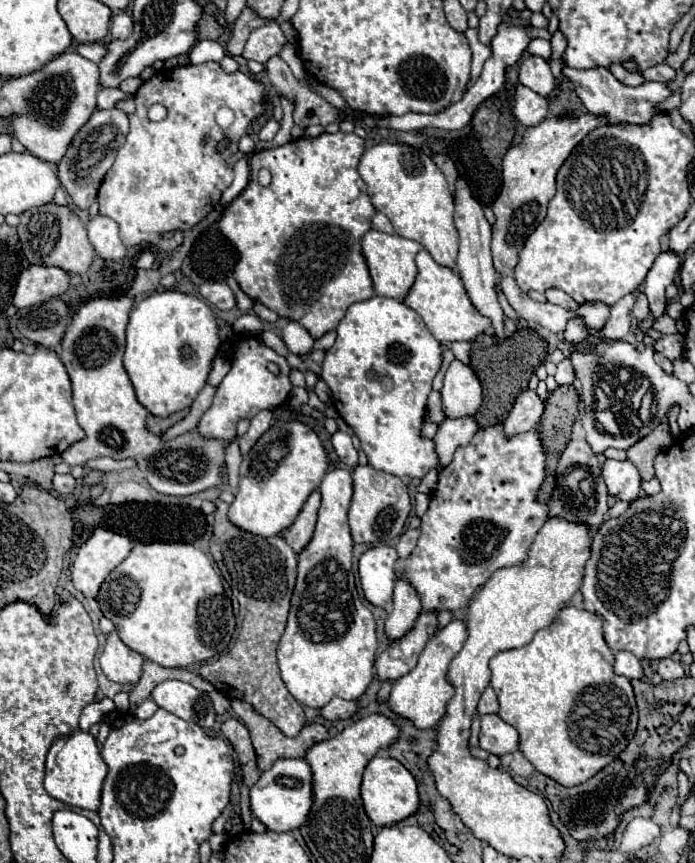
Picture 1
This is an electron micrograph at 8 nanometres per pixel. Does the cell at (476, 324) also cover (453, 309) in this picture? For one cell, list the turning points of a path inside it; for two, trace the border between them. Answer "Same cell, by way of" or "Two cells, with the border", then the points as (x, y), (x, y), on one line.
Same cell, by way of (462, 313)

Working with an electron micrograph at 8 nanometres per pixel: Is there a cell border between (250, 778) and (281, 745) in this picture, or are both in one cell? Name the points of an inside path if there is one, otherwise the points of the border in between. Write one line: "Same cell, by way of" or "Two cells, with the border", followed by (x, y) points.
Two cells, with the border (238, 718), (243, 721), (250, 731), (252, 744), (257, 754), (257, 767), (261, 773)

